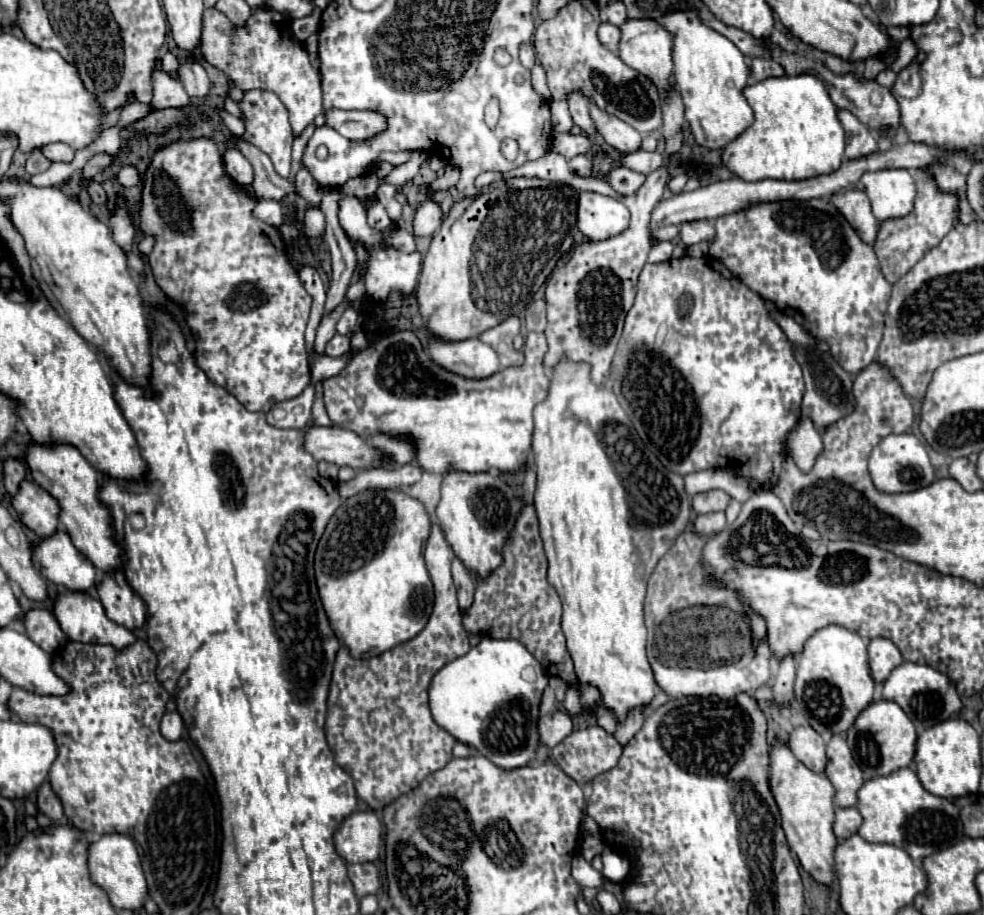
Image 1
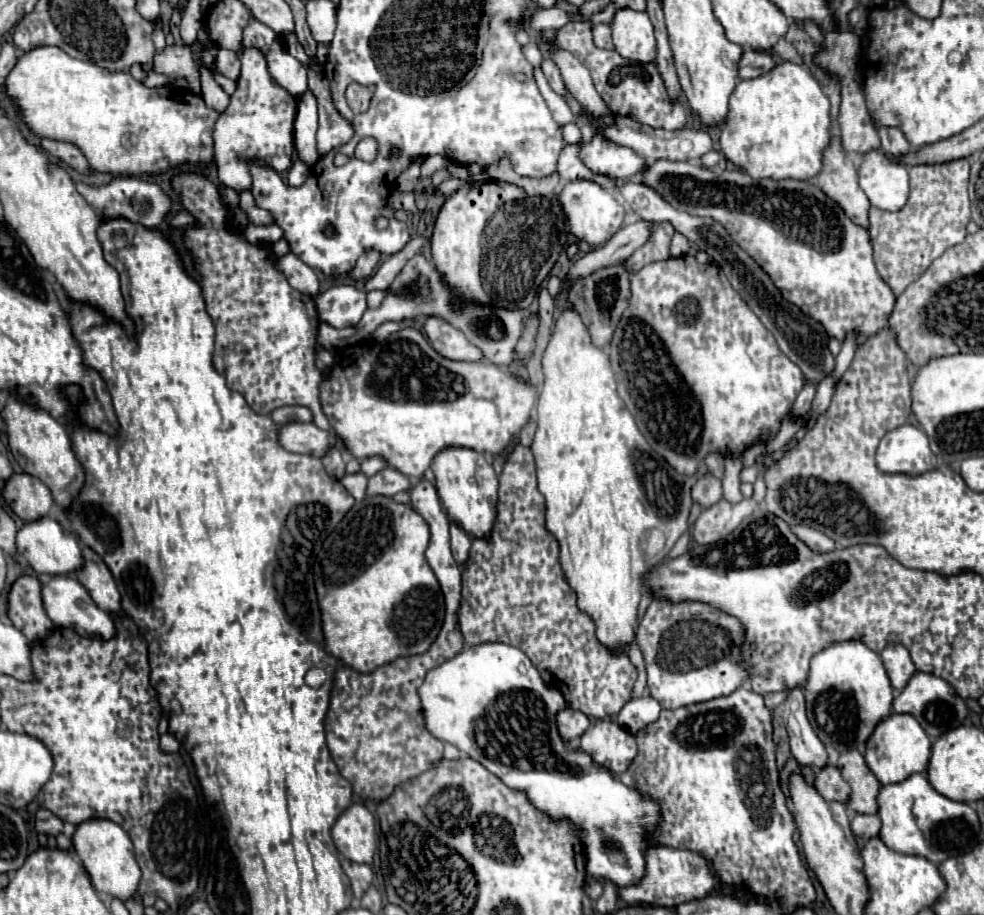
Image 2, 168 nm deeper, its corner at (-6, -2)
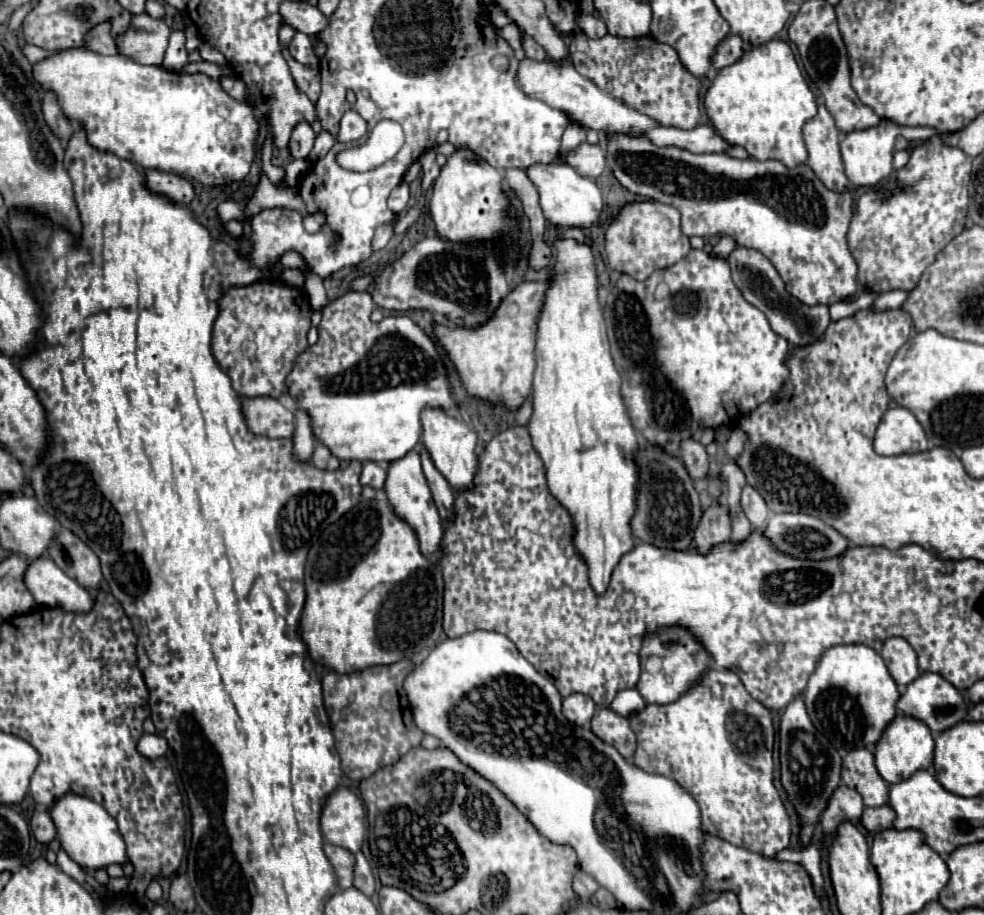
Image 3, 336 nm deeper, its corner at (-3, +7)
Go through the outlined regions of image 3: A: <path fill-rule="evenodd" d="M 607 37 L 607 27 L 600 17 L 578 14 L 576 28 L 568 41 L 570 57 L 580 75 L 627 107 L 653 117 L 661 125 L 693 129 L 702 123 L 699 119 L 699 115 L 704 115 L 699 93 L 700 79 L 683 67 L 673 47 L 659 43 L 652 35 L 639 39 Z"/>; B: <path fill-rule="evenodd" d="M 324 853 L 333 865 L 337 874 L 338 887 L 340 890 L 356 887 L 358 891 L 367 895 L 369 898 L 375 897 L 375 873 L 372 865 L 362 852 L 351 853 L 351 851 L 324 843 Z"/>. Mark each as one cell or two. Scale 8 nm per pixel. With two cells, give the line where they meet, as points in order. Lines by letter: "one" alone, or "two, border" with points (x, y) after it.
A: two, border (576, 28), (580, 28), (590, 38), (607, 38)
B: two, border (354, 854), (353, 870), (353, 885)

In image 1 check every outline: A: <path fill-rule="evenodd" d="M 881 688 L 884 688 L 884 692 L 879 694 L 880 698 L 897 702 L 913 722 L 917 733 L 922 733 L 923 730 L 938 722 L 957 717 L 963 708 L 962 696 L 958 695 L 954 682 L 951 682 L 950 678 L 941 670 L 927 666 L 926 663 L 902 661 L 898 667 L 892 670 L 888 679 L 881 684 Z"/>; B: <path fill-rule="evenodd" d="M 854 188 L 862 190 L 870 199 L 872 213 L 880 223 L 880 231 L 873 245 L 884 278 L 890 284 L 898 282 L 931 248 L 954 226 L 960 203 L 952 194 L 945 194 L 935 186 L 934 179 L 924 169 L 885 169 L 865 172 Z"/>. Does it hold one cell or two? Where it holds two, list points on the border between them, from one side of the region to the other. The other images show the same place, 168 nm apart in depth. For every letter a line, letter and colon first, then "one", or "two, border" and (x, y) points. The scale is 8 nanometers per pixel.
A: one
B: two, border (912, 171), (916, 191), (913, 210), (904, 217), (889, 218), (880, 223)

